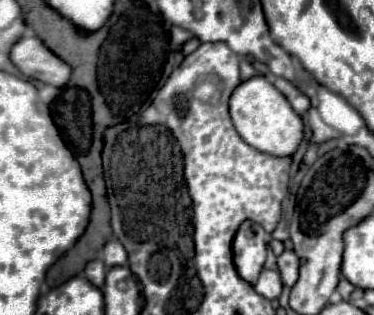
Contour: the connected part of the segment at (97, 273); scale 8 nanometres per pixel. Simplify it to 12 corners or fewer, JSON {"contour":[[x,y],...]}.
{"contour":[[90,261],[84,277],[98,289],[104,285],[106,267],[102,261]]}

